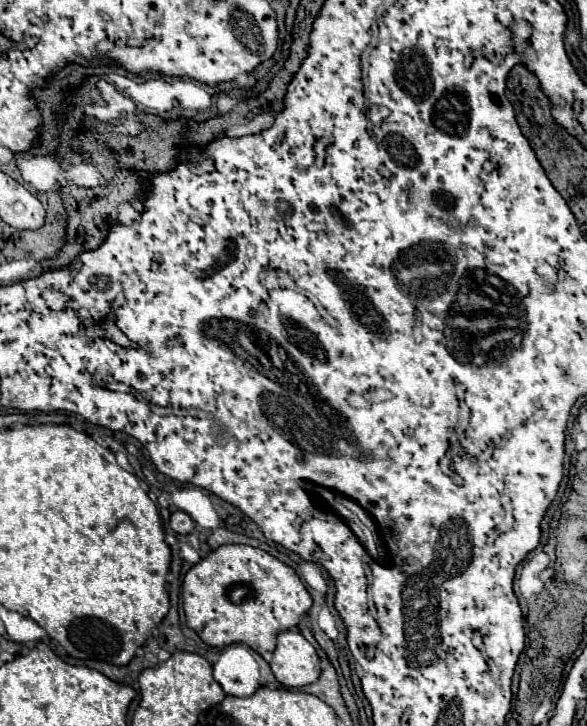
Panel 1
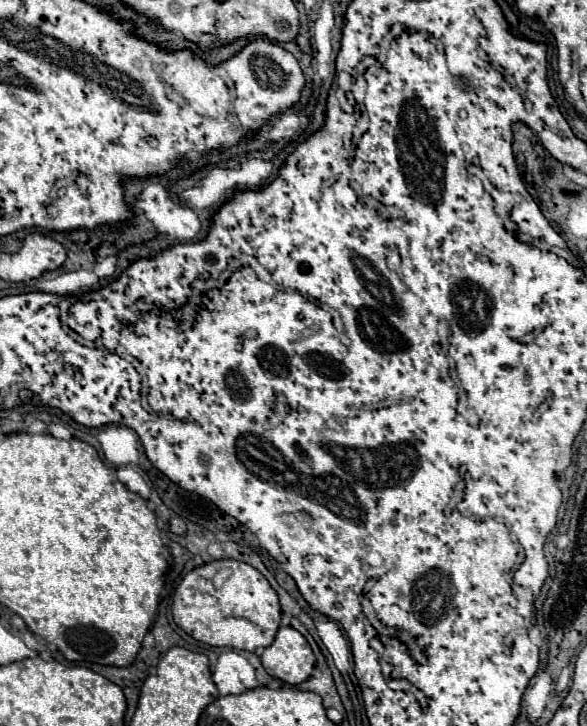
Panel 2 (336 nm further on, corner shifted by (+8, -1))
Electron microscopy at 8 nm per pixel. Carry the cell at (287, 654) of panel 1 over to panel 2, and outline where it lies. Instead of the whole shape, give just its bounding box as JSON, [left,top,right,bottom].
[261,627,315,685]

